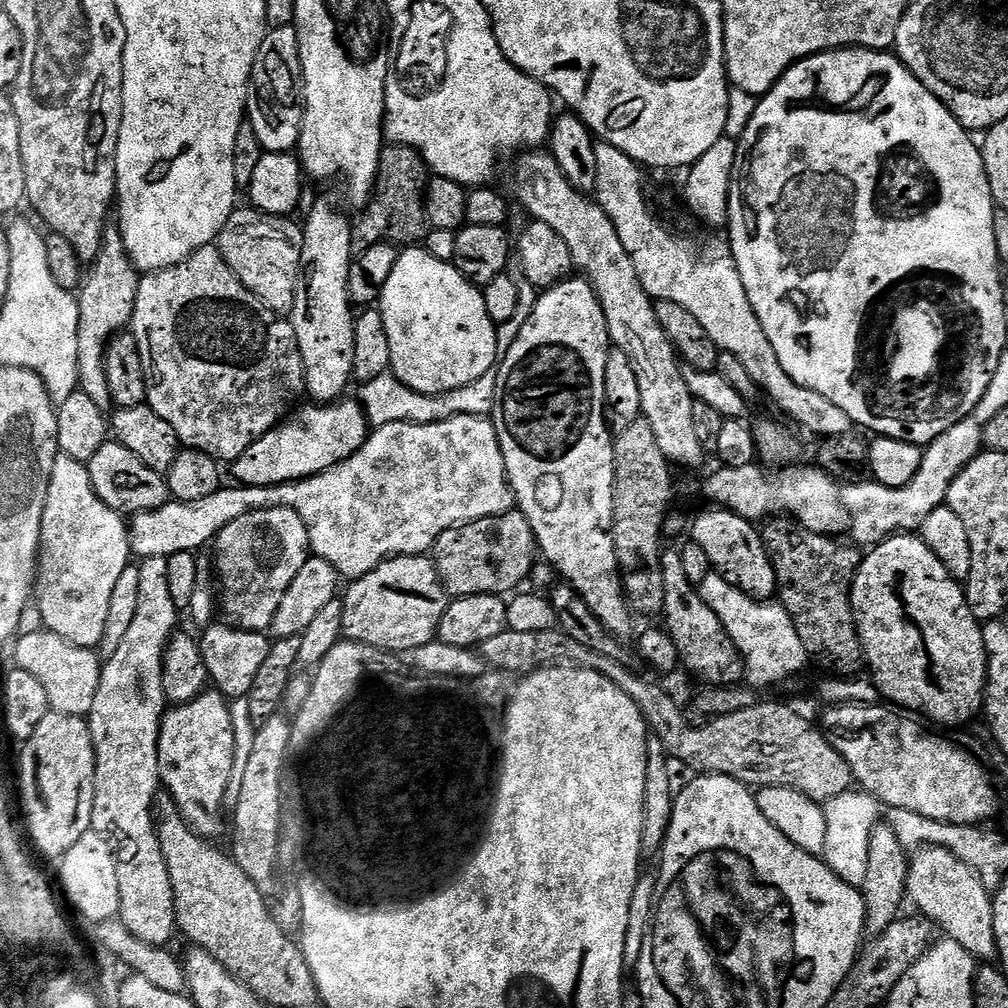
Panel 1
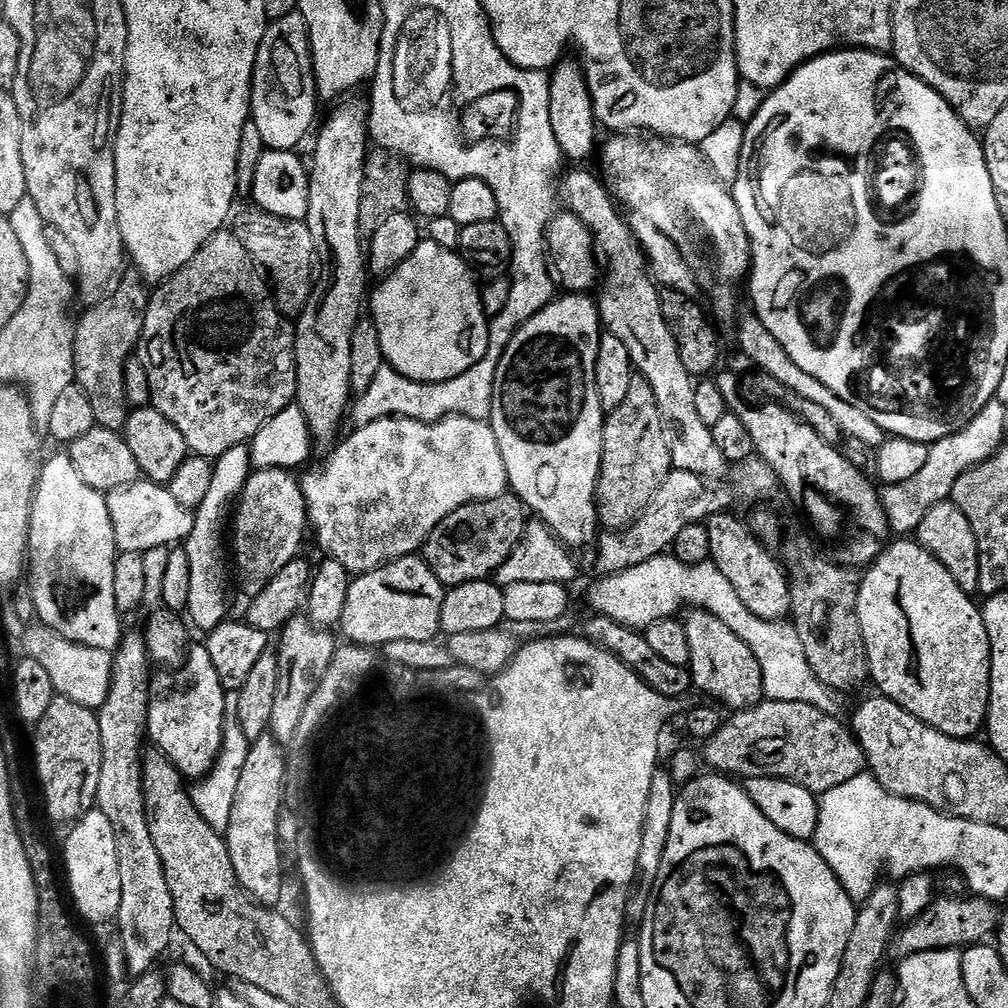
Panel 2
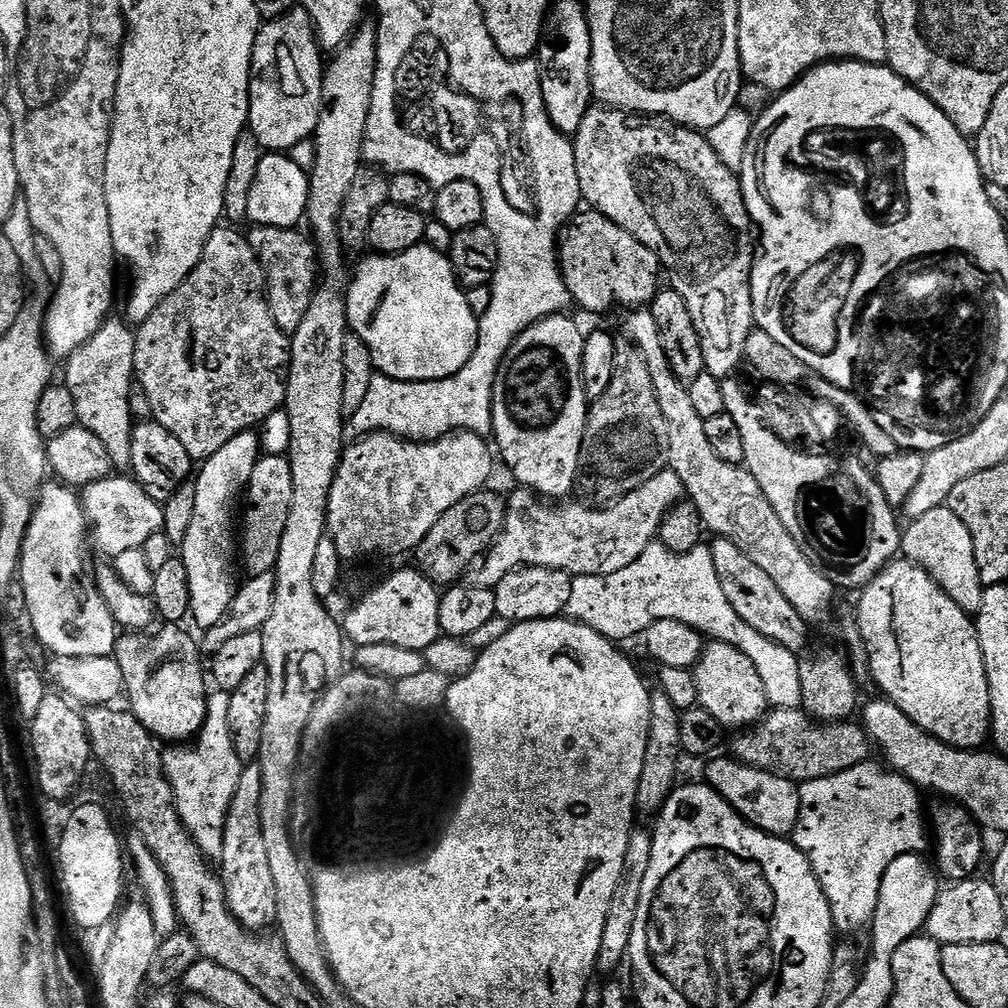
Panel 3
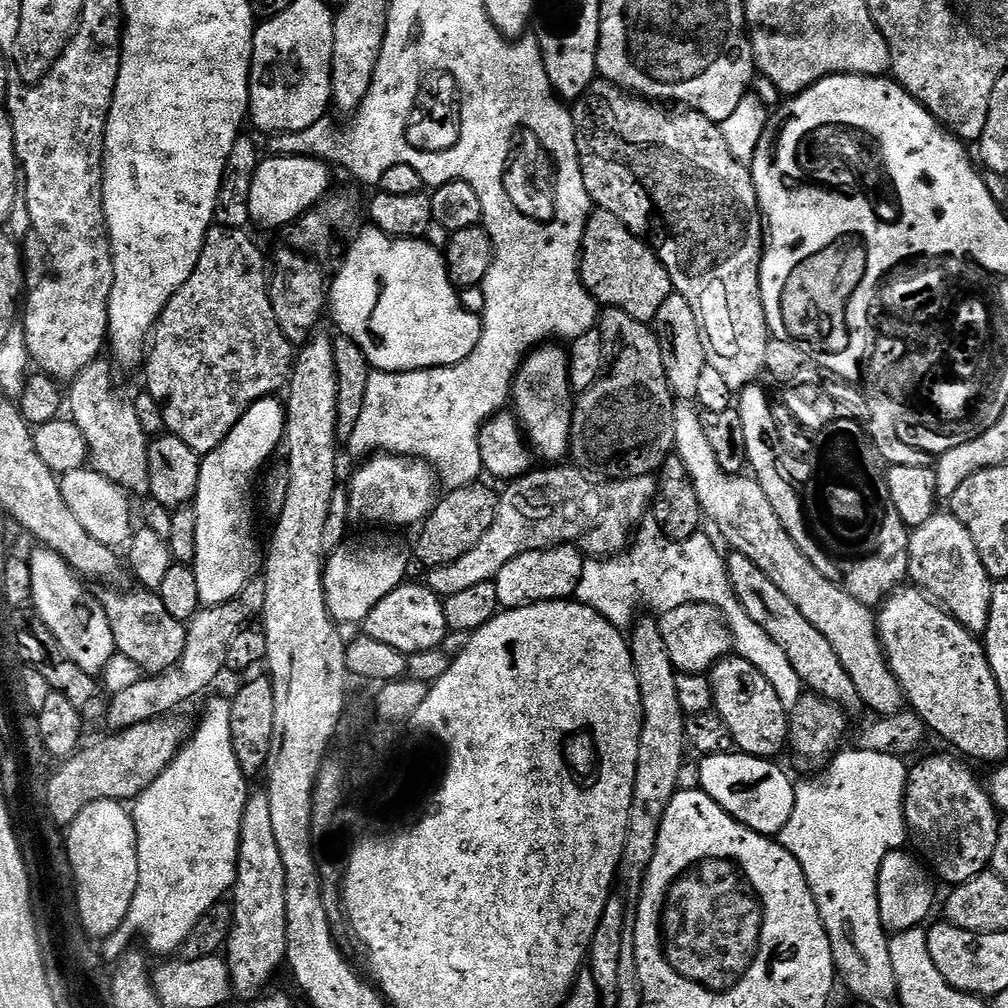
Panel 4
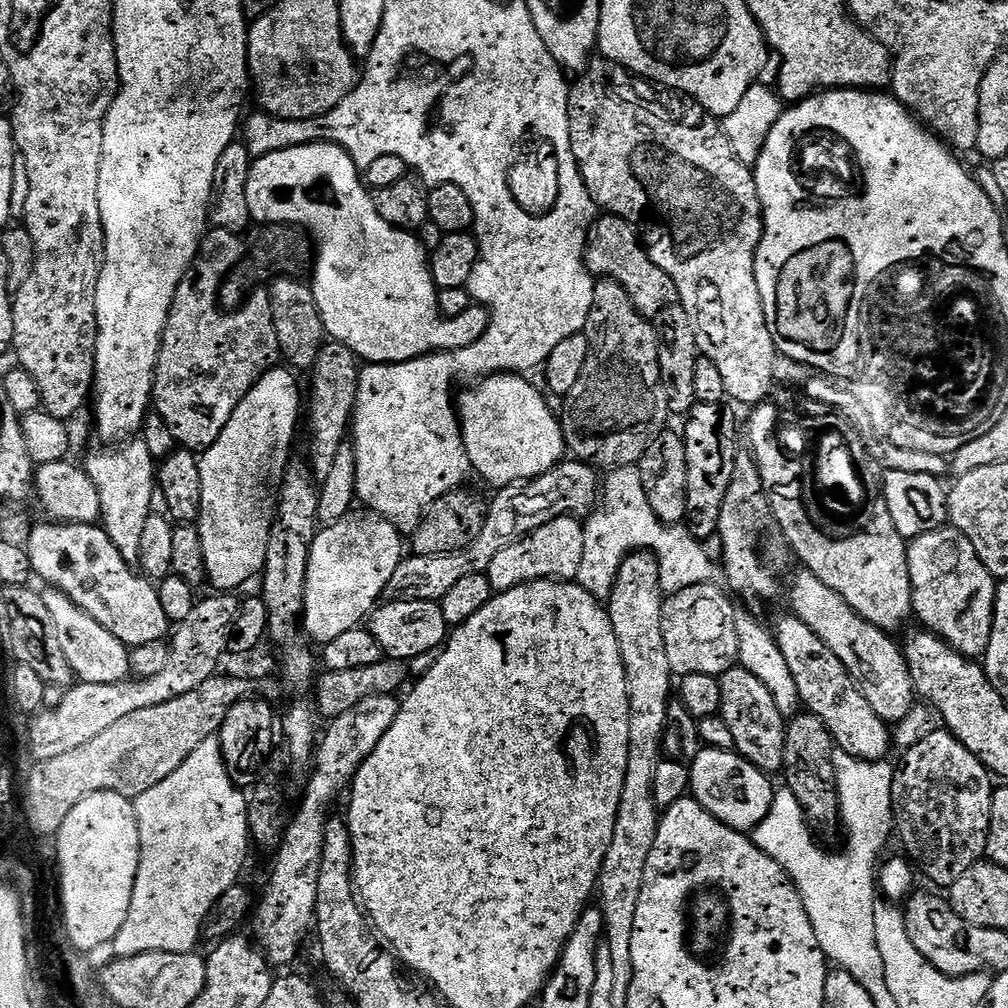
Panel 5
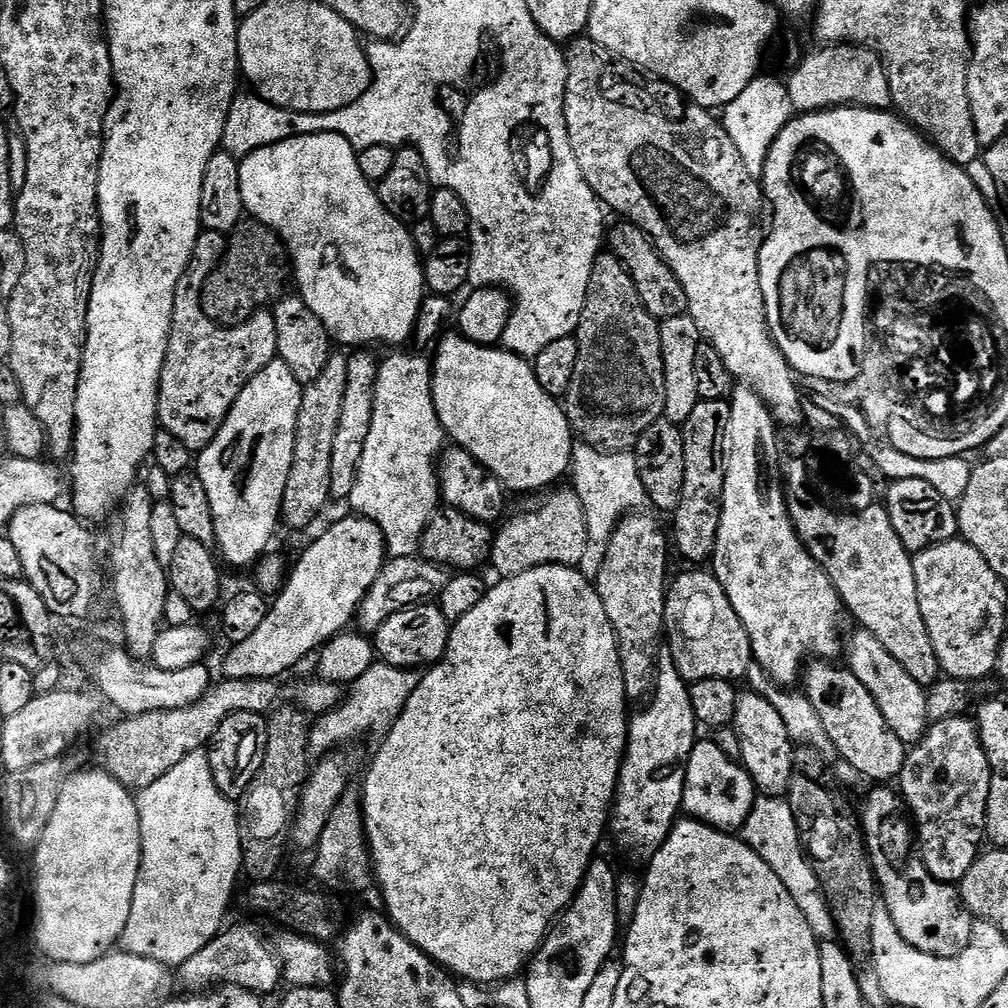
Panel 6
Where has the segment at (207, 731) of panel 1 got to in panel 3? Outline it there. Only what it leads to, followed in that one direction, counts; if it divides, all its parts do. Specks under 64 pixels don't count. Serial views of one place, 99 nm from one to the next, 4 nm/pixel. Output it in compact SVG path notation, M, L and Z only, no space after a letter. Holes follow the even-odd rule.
M176 622L163 626L161 632L145 634L132 630L121 635L114 657L122 666L126 696L132 699L131 715L138 717L157 741L188 742L200 735L208 713L210 688L204 685L206 664L200 661L202 648L197 637L195 640Z

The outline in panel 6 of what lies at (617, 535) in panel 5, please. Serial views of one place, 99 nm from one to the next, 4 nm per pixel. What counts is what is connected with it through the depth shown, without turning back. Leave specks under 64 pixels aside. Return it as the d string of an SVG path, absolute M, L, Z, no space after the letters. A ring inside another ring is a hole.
M583 442L573 447L571 476L571 487L582 502L583 514L586 517L587 544L586 554L582 554L582 571L585 576L594 578L604 561L608 540L616 525L627 512L643 509L640 507L647 505L645 487L639 477L635 453L628 450L606 452Z

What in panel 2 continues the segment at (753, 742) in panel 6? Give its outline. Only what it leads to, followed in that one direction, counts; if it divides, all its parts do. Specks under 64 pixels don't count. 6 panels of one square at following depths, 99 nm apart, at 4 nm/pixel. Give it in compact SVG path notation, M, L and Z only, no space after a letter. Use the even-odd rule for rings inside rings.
M692 608L682 623L686 630L686 642L690 642L690 662L687 669L692 673L695 691L711 698L717 705L728 710L752 708L765 699L762 682L762 666L758 666L758 658L754 658L754 650L722 622L722 618L714 618L701 608Z

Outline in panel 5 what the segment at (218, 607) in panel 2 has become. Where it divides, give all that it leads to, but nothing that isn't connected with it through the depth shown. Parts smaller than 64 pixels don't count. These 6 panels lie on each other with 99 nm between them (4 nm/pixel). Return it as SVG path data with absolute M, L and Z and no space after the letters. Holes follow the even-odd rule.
M288 366L269 368L263 376L257 380L256 385L244 395L242 402L234 410L230 422L222 430L222 434L210 447L203 449L199 457L200 462L200 489L202 490L202 502L200 503L200 515L198 527L202 538L202 554L206 554L206 570L208 571L207 583L213 584L215 591L220 594L232 594L243 586L247 580L252 580L264 571L264 563L268 560L268 543L272 537L272 526L278 516L278 497L283 485L285 475L290 467L288 459L292 456L292 439L296 436L296 423L300 420L300 384L296 381L297 373Z

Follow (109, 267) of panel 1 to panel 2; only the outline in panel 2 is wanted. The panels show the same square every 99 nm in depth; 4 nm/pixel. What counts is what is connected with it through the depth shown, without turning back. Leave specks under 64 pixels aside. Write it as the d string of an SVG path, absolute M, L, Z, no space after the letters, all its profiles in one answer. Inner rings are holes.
M124 284L121 288L115 288L101 295L97 299L101 300L80 321L75 321L72 341L75 383L86 394L97 425L120 430L130 411L130 405L124 398L124 365L137 351L140 343L142 305L146 300L146 292L136 284Z

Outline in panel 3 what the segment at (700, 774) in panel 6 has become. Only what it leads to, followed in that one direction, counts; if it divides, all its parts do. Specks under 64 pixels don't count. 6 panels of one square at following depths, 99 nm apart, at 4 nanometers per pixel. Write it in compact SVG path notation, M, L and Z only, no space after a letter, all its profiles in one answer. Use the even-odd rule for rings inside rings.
M712 758L707 761L708 777L707 783L736 812L740 813L750 824L755 824L757 828L763 832L769 832L772 836L791 837L796 831L796 823L800 818L800 790L793 781L786 779L785 776L775 772L767 772L762 768L754 768L750 764L741 764L735 758L729 760L716 760L720 758Z

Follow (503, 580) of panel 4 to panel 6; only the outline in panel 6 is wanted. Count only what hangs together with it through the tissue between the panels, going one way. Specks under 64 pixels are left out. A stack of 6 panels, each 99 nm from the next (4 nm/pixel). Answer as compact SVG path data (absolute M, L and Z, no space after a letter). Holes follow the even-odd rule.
M568 486L561 492L551 492L547 493L549 496L537 508L520 512L513 520L505 519L499 525L500 532L498 528L492 542L490 564L501 572L501 577L517 576L526 570L547 564L582 565L582 554L586 554L587 544L582 502L579 501L578 494Z

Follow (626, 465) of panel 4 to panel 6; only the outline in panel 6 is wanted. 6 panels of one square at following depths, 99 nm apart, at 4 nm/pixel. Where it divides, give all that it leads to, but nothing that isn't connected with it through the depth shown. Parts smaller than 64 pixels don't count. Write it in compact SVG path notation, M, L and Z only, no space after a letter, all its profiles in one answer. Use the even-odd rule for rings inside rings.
M597 256L590 286L586 294L580 325L574 333L578 342L578 362L574 366L574 378L568 393L562 398L562 407L568 416L568 425L583 443L606 452L623 452L635 449L636 439L646 426L664 416L666 386L664 385L664 359L660 341L660 324L644 309L642 298L617 256Z

